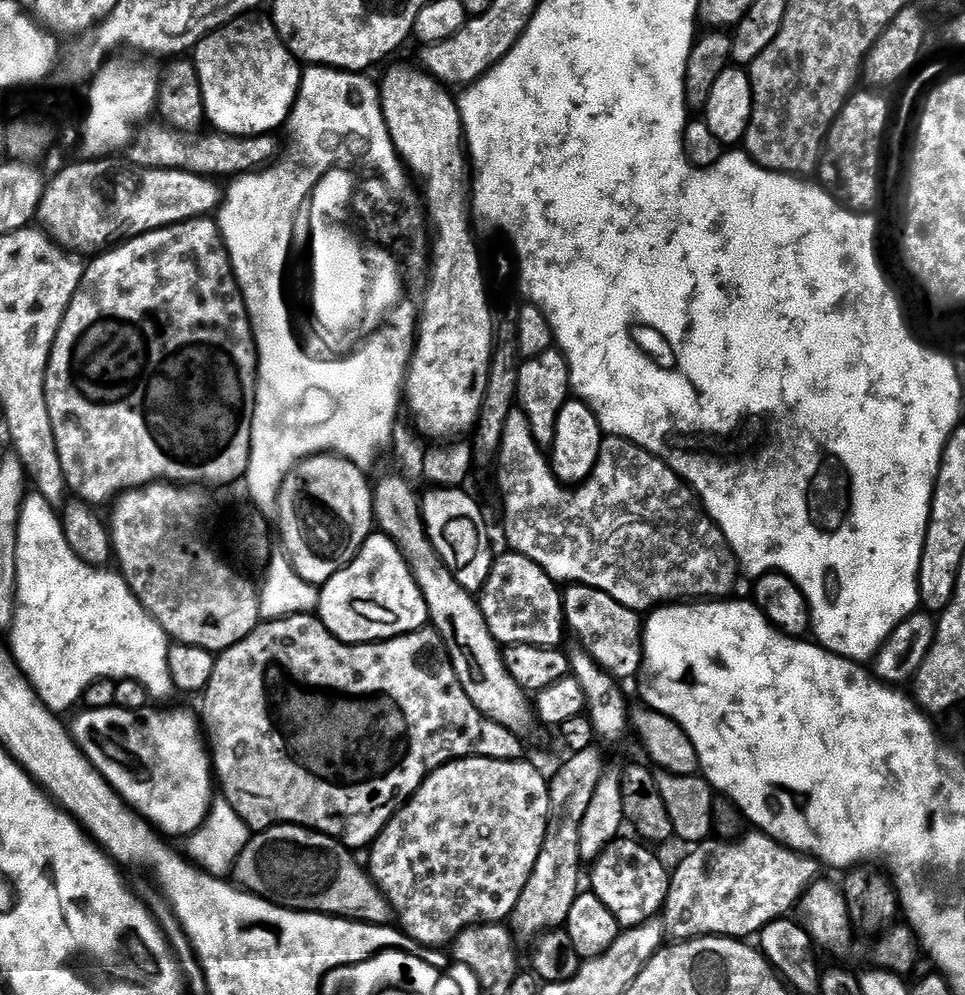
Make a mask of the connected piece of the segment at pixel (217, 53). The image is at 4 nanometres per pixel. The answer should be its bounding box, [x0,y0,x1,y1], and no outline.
[194,14,301,136]

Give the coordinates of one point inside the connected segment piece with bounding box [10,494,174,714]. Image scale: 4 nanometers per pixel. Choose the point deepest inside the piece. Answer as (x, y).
(75, 624)

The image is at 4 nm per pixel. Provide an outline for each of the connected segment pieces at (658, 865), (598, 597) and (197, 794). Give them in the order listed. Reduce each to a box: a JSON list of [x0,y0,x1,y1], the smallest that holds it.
[[592,838,671,929],[563,584,644,682],[70,707,214,838]]

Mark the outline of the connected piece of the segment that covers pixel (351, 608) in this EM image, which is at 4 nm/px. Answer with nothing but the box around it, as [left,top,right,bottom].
[318,534,430,644]

